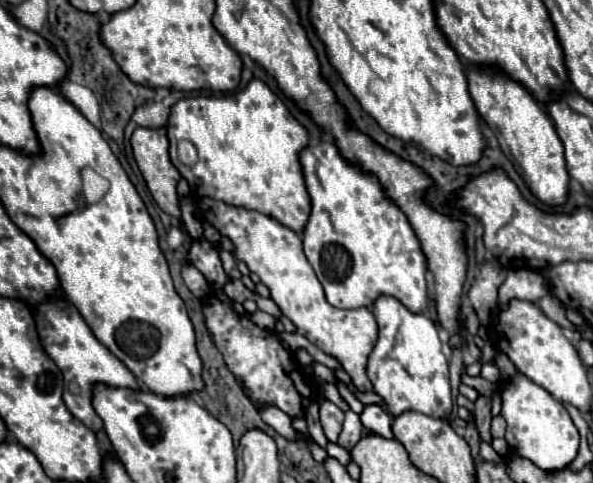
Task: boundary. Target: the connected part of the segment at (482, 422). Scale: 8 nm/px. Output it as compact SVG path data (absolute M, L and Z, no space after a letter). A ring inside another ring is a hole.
M477 398L477 402L475 402L475 418L477 418L477 430L481 434L481 440L491 442L491 434L489 434L491 398Z

